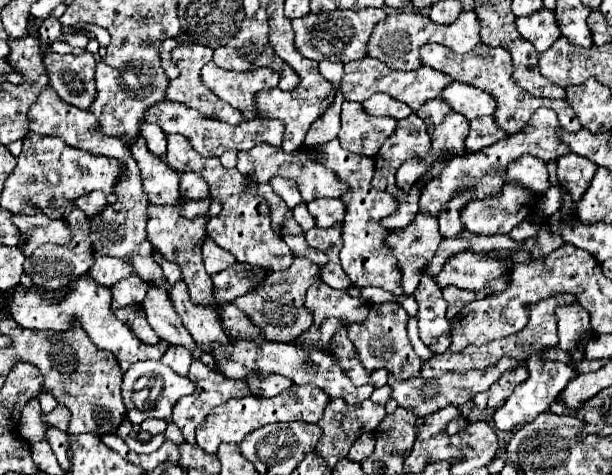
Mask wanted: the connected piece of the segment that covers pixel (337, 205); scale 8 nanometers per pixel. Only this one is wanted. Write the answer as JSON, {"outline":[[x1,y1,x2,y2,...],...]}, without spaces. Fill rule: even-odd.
{"outline":[[318,198,308,204,310,214,316,218,318,228,332,228,344,218,344,204,336,198]]}

